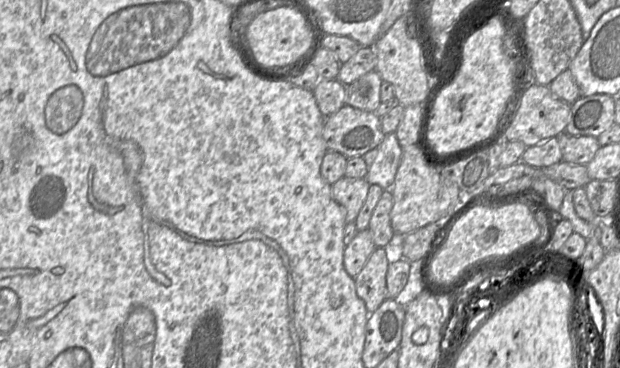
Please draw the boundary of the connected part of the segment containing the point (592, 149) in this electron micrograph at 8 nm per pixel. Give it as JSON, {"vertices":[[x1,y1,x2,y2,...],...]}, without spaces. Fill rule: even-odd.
{"vertices":[[565,132,559,137,562,161,573,165,587,165,600,148,596,137,571,136]]}

